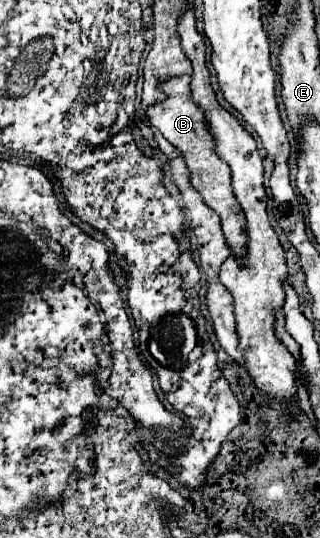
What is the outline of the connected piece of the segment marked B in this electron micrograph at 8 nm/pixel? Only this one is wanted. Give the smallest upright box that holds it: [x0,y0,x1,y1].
[149,78,249,262]

